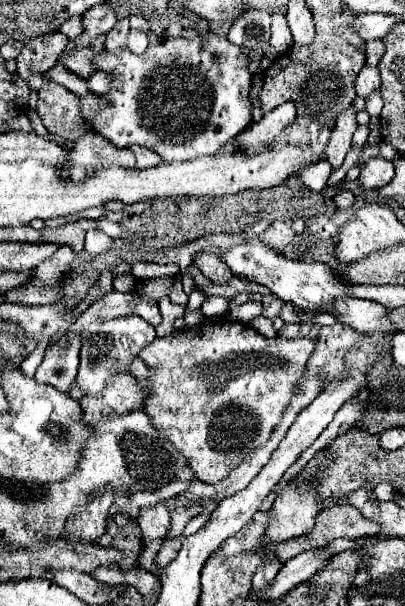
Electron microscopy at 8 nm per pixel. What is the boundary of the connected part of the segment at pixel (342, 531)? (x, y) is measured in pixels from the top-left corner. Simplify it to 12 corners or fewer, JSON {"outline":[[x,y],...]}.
{"outline":[[349,504],[321,510],[309,536],[277,544],[287,562],[337,538],[379,536],[381,526]]}

